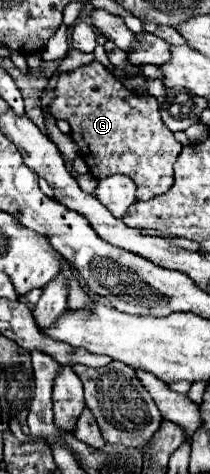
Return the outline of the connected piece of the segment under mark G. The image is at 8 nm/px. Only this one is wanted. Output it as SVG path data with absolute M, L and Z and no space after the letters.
M97 60L73 72L61 72L55 94L57 98L49 108L51 116L69 122L71 138L95 178L113 174L129 176L137 184L137 200L165 194L173 186L173 164L183 146L161 122L159 106L153 96L127 90Z

